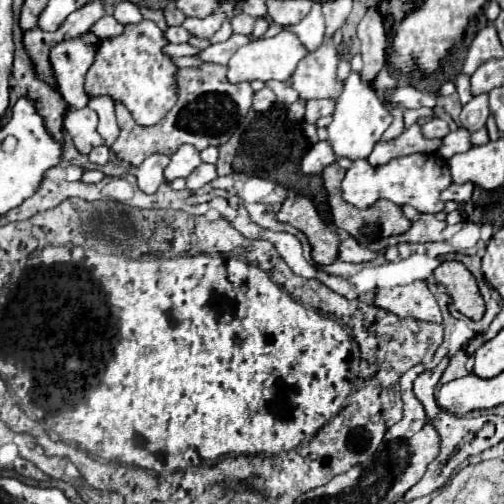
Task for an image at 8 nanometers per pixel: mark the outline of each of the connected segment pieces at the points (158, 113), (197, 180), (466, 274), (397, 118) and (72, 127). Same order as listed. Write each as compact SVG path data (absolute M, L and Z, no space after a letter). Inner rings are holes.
M143 20L139 24L127 24L123 34L101 40L95 52L95 62L85 76L85 92L89 96L111 96L115 102L123 102L133 120L141 126L157 124L165 112L169 112L177 98L177 66L171 56L163 54L167 38L155 22Z
M201 164L199 168L195 168L189 176L187 176L187 188L189 190L199 190L201 186L205 186L207 182L217 178L217 170L213 164Z
M457 260L443 262L433 270L437 284L447 288L447 294L453 298L453 306L471 320L481 320L485 312L485 302L479 294L473 274Z
M383 102L383 104L387 106L387 110L389 110L391 116L393 116L393 122L391 122L391 126L387 128L387 134L383 136L383 140L391 140L391 138L397 138L397 136L405 130L405 126L403 126L403 110L397 108L397 106L393 106L391 102Z
M91 108L69 110L63 126L81 154L89 154L91 148L103 144L103 138L97 134L97 112Z

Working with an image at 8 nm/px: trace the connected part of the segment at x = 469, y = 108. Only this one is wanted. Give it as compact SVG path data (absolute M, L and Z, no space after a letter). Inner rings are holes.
M487 94L473 96L461 110L461 126L467 128L469 132L475 132L485 126L487 116L489 116L489 102Z

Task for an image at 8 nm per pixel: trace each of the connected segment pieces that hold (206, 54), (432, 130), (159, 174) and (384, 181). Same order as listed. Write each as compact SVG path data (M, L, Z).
M231 34L231 38L227 42L221 42L221 44L211 44L207 46L205 50L199 52L199 58L203 62L215 62L215 64L227 64L229 58L233 56L233 52L241 46L245 46L249 42L247 36L241 36L241 34Z
M431 118L429 122L425 122L425 124L421 126L421 134L423 134L425 138L445 138L445 136L449 134L449 126L447 126L447 122L441 120L441 118Z
M153 154L149 156L141 166L135 168L135 176L137 176L137 184L145 194L153 194L159 184L165 182L163 170L169 164L169 156L165 154Z
M431 152L431 154L397 156L383 166L371 166L367 160L355 160L341 182L341 190L343 190L343 198L357 208L369 208L377 200L385 198L385 200L391 200L399 206L411 204L419 212L437 214L445 208L445 202L439 198L439 194L445 188L449 188L451 182L453 180L451 180L449 166L447 166L445 158Z

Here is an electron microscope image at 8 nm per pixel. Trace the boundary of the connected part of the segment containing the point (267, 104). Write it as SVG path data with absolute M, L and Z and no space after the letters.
M263 88L263 90L255 92L255 96L253 96L253 108L257 112L267 112L273 104L275 104L275 94L269 88Z

